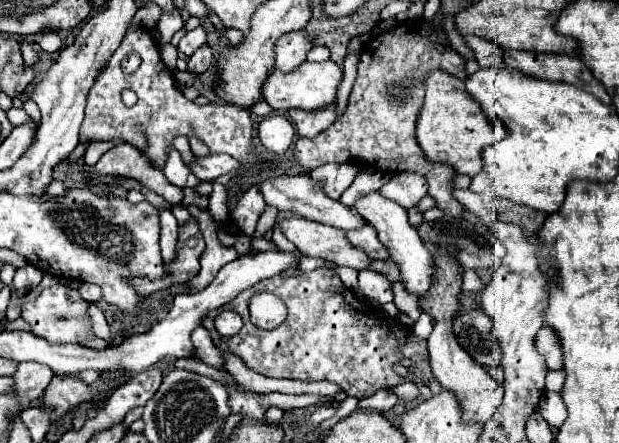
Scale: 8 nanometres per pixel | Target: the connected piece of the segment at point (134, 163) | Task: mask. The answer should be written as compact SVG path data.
M128 143L116 145L108 153L104 153L102 159L94 165L94 171L96 173L104 173L104 175L132 177L132 179L144 183L154 193L162 195L170 205L176 205L182 199L182 189L172 185L172 183L168 183L164 173L160 169L156 171L144 159L144 153L138 151L136 147L128 145Z

